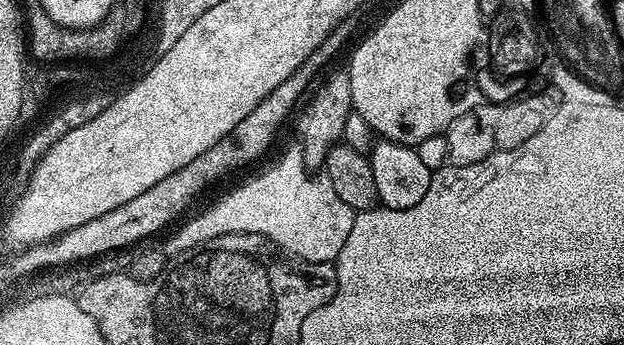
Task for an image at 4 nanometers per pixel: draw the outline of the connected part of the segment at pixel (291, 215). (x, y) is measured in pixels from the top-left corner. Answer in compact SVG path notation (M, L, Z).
M294 146L267 172L244 181L239 188L220 197L211 208L204 209L187 224L179 223L169 233L171 236L162 244L162 249L169 257L178 258L212 238L233 232L247 232L268 238L279 250L299 261L333 263L343 249L344 242L348 242L348 234L352 234L356 213L338 197L336 190L332 190L324 178L318 177L317 180L314 176L317 175L306 167L301 147Z

